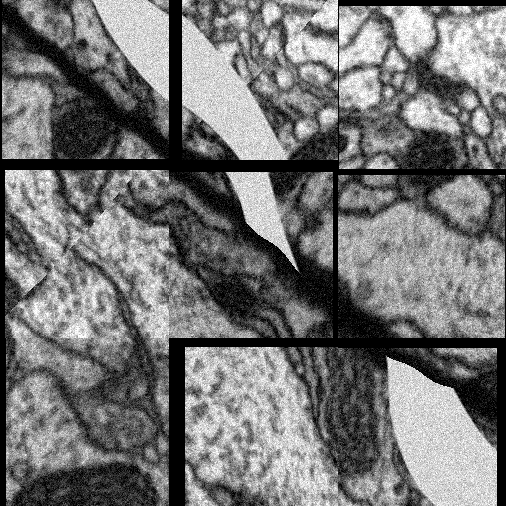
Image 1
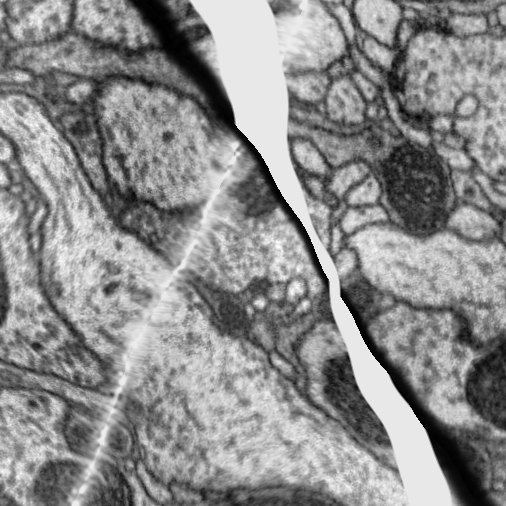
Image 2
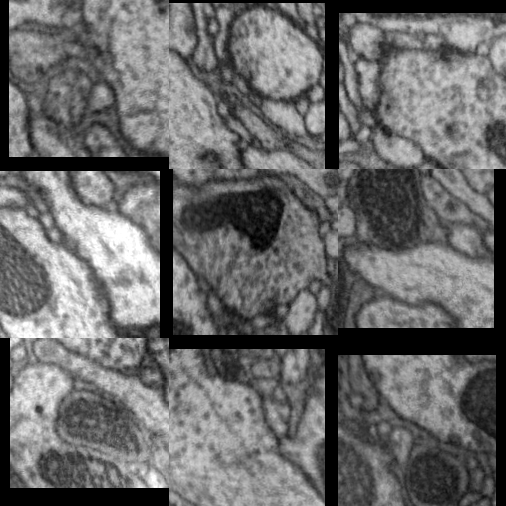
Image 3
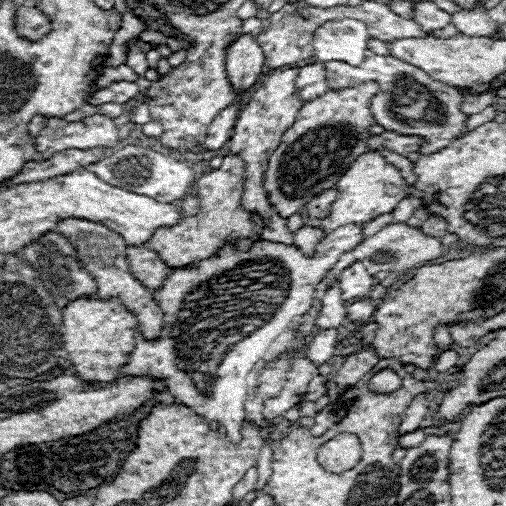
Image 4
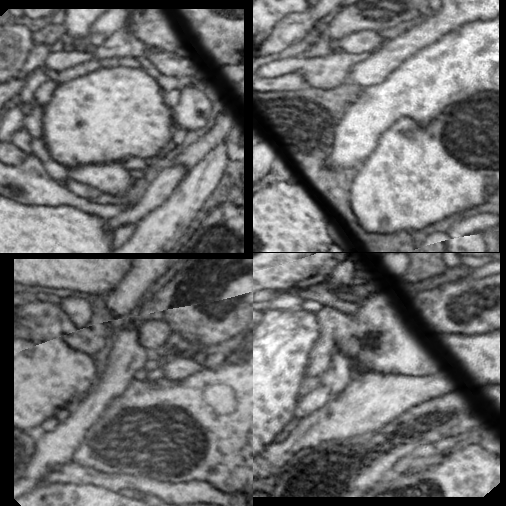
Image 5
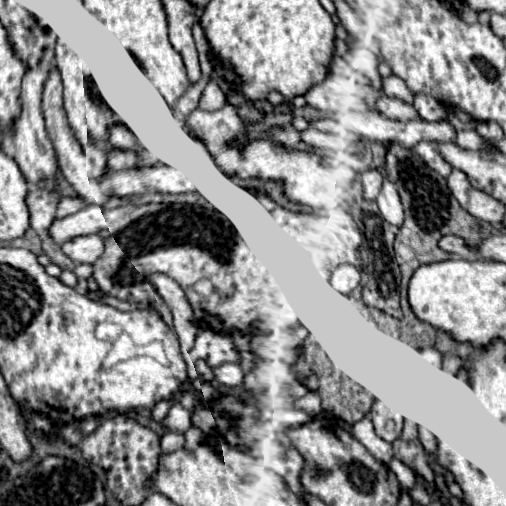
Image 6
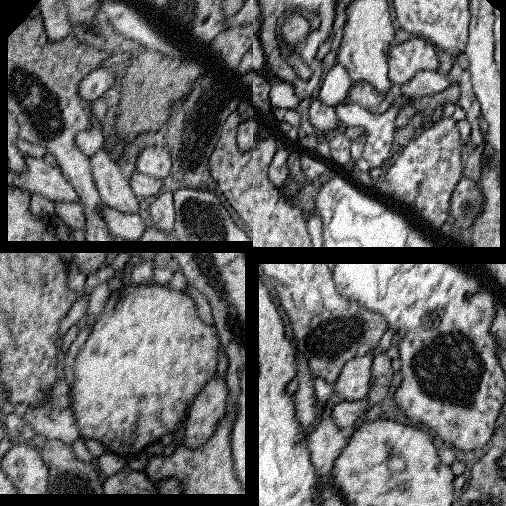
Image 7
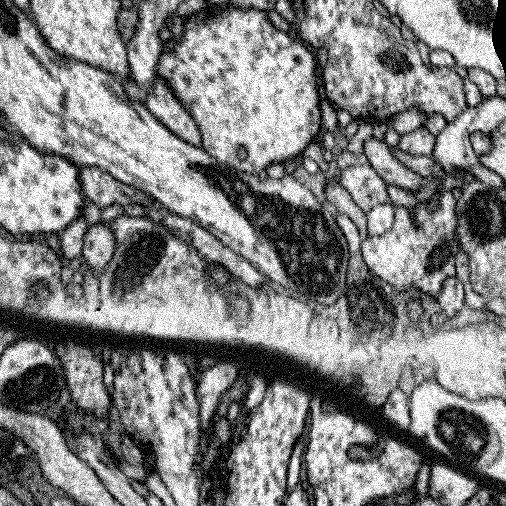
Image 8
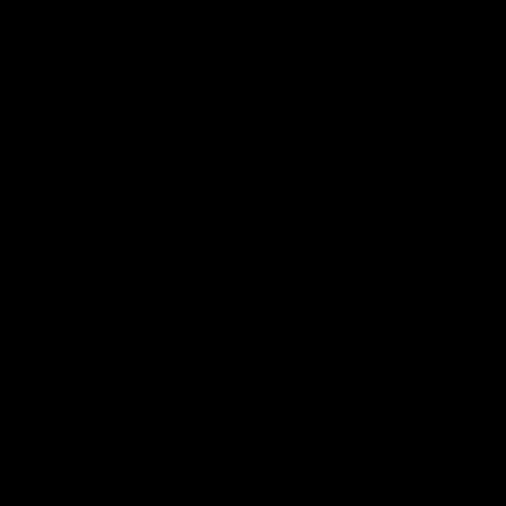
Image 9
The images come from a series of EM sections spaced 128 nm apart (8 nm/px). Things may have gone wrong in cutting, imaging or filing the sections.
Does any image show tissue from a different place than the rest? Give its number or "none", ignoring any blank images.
4

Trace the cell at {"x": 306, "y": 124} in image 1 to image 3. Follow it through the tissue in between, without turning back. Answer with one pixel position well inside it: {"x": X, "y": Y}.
{"x": 322, "y": 180}

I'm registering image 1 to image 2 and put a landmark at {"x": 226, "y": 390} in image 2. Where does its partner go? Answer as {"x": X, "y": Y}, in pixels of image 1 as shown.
{"x": 266, "y": 390}

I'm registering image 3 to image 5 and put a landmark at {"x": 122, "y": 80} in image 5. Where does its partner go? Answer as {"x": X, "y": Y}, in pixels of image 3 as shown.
{"x": 302, "y": 56}

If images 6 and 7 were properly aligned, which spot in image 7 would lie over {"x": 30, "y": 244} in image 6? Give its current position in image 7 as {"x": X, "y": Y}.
{"x": 391, "y": 412}

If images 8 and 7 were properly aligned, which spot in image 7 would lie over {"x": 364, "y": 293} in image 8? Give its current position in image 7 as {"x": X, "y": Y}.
{"x": 181, "y": 145}

